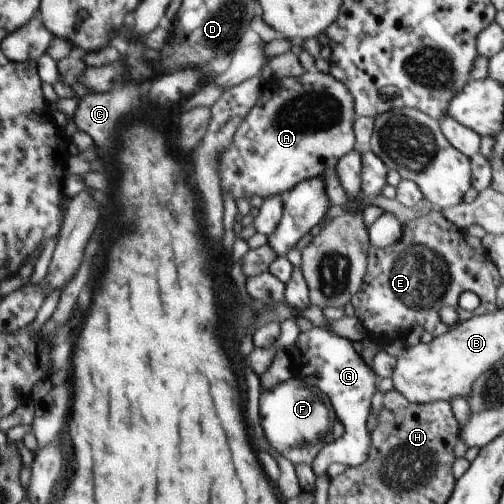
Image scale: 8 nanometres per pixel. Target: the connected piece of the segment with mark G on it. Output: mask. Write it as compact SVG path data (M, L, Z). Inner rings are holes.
M315 327L302 332L297 342L289 347L293 377L300 378L311 386L318 386L329 398L336 414L344 424L344 435L328 443L320 450L311 467L315 476L327 475L332 464L343 463L346 467L356 467L367 458L370 435L367 432L367 416L371 396L375 394L378 378L372 368L361 359L351 345L351 341L339 336L327 327Z

